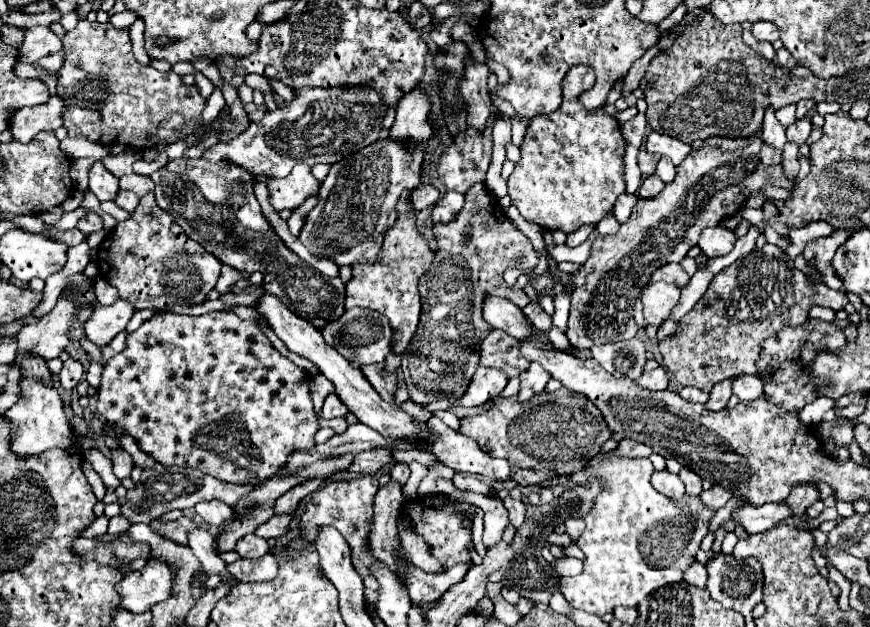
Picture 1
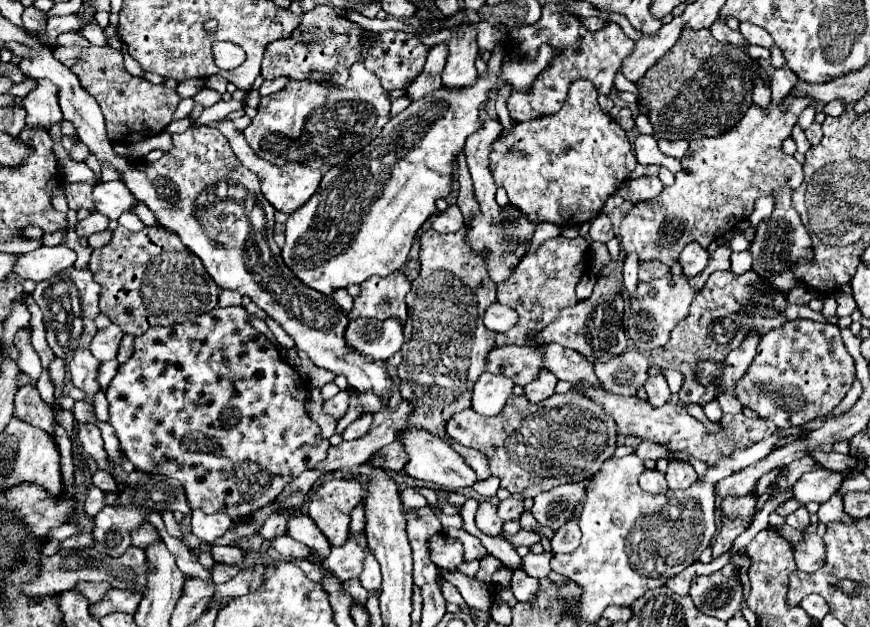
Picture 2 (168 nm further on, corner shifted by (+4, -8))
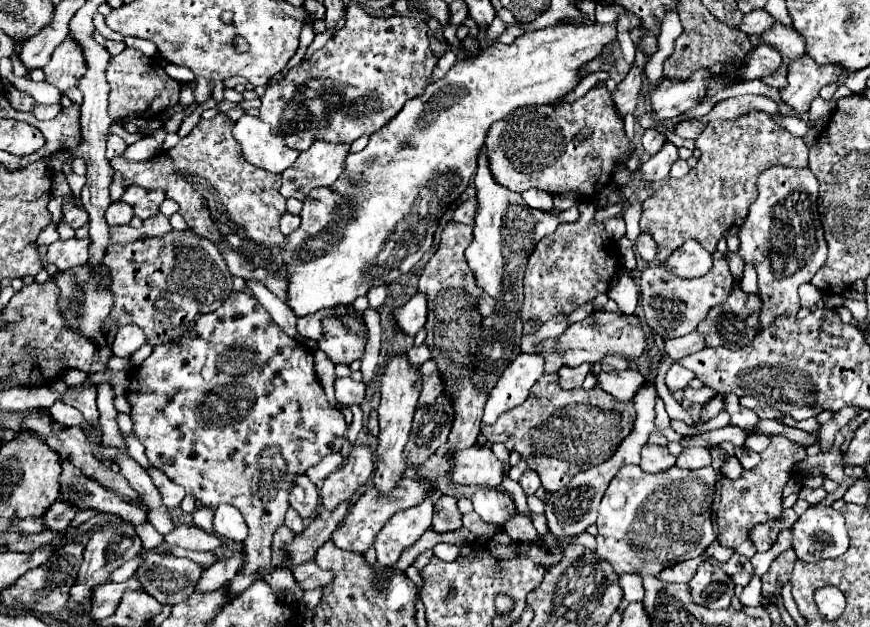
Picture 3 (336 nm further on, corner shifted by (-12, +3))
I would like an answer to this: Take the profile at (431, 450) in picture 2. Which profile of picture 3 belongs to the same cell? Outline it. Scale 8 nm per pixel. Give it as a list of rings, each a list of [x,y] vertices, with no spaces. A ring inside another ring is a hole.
[[[472,445],[454,455],[454,469],[448,473],[448,479],[460,485],[500,487],[506,473],[508,465],[490,449]]]

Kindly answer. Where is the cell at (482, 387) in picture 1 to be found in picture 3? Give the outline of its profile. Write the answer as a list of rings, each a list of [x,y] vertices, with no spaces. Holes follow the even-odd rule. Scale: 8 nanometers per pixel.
[[[520,353],[504,371],[498,385],[492,389],[482,417],[484,425],[494,425],[500,413],[520,405],[528,397],[530,387],[544,375],[544,357]]]

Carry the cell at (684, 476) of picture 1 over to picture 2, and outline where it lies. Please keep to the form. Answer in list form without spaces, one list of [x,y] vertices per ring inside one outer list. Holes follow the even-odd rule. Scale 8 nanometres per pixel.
[[[670,460],[668,470],[666,470],[666,480],[668,480],[668,486],[672,490],[684,490],[692,482],[698,480],[698,474],[694,472],[692,464],[680,462],[680,460]]]

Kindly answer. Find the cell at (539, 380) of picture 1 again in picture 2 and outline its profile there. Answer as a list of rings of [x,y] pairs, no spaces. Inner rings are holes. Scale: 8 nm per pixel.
[[[544,370],[544,372],[540,372],[540,376],[536,380],[532,380],[532,384],[524,386],[524,396],[528,396],[528,402],[538,404],[540,400],[546,400],[554,394],[556,382],[558,382],[558,378],[550,370]]]

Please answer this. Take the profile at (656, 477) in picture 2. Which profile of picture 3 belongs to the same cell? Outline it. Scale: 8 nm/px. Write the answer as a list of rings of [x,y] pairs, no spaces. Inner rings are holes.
[[[644,445],[644,449],[640,451],[640,467],[648,473],[660,473],[666,471],[668,467],[672,467],[676,463],[676,457],[668,453],[666,447],[662,445]]]

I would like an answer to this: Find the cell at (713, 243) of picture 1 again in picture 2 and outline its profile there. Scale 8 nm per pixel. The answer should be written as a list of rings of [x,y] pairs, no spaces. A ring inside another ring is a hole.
[[[692,242],[692,244],[688,244],[688,246],[682,250],[678,262],[682,264],[684,276],[696,276],[696,274],[700,274],[700,272],[708,266],[710,254],[708,254],[708,250],[702,248],[698,242]]]

